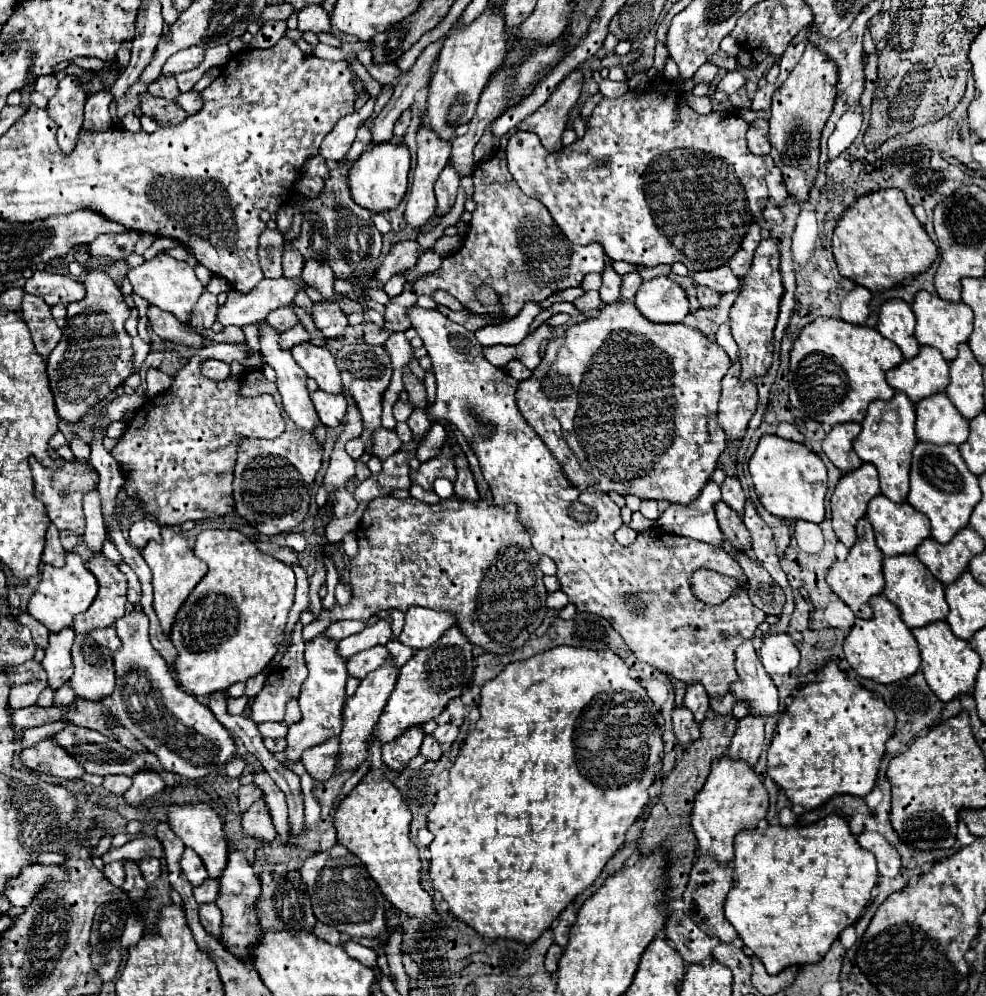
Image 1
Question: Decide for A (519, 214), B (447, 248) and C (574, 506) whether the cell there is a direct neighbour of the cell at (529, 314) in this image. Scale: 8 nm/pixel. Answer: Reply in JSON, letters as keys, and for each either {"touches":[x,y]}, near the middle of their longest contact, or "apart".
{"A":{"touches":[522,309]},"B":"apart","C":{"touches":[477,340]}}

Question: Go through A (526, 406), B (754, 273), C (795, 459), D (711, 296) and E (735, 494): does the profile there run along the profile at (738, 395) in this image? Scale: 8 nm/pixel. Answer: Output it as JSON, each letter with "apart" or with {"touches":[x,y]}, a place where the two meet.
{"A":{"touches":[718,405]},"B":{"touches":[740,373]},"C":"apart","D":"apart","E":"apart"}

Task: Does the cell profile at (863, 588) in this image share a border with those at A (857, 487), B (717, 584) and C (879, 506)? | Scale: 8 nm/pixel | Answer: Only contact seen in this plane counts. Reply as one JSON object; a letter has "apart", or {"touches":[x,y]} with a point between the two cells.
{"A":{"touches":[855,531]},"B":"apart","C":{"touches":[874,535]}}

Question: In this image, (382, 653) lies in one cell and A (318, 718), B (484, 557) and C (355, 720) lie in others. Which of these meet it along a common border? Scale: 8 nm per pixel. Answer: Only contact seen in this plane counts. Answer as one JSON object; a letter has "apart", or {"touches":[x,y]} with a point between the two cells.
{"A":{"touches":[346,667]},"B":"apart","C":{"touches":[378,667]}}

